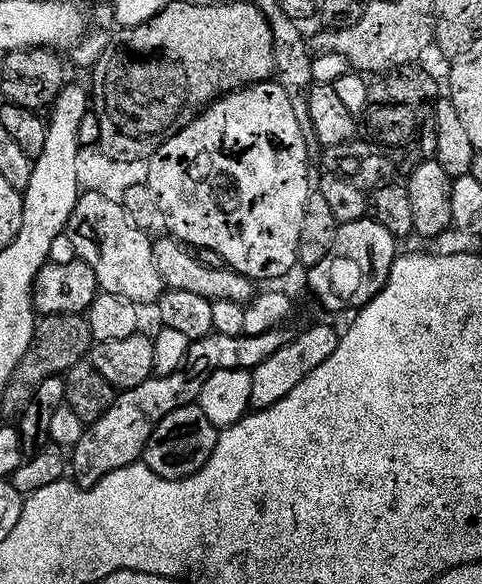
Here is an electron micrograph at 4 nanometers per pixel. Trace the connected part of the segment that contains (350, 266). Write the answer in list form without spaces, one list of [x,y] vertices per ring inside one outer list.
[[[374,218],[341,224],[336,230],[334,245],[315,267],[309,268],[308,285],[319,303],[336,313],[365,307],[388,283],[398,258],[398,241]]]

